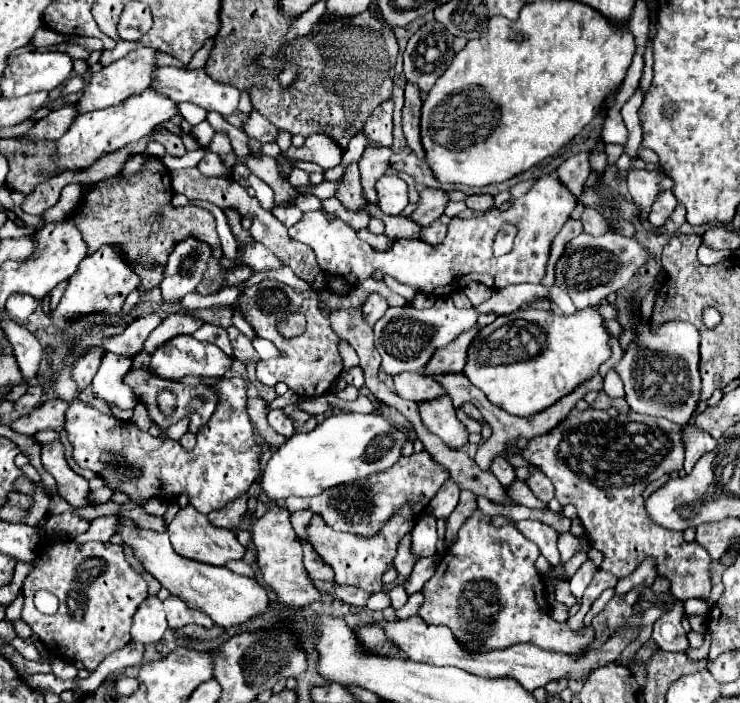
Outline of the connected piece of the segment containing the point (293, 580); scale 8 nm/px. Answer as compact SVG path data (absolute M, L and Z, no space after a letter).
M270 508L256 524L254 524L254 544L258 548L258 566L262 570L264 582L278 594L284 604L304 606L320 600L320 592L314 588L312 580L306 574L302 562L302 544L298 534L290 524L290 512L286 508Z

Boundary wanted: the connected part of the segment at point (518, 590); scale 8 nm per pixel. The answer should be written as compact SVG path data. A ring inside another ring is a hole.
M474 510L472 516L460 526L456 542L446 550L436 566L436 574L424 584L422 596L424 604L420 606L420 616L430 624L444 624L456 634L456 640L468 652L492 652L496 648L508 648L520 642L536 644L544 650L580 654L594 640L594 628L588 626L582 634L574 634L566 624L554 622L548 616L546 592L542 576L538 574L534 562L540 556L540 550L532 540L528 540L514 524L496 528L490 516L484 516L482 510Z

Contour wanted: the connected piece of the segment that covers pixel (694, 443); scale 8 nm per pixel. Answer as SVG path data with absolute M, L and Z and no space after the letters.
M692 424L684 428L684 442L686 442L686 460L684 460L686 472L692 470L692 466L698 462L698 458L704 452L714 450L714 446L716 446L716 440L710 434L700 432L698 428L692 428Z

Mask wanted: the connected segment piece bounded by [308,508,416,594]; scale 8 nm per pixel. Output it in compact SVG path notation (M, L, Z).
M402 508L400 512L396 512L388 524L384 524L384 528L372 536L372 538L364 538L364 536L356 536L356 534L342 534L342 532L334 532L330 526L324 524L324 520L316 514L308 526L308 536L310 542L314 546L314 550L318 552L318 556L330 564L336 572L336 582L344 584L344 586L356 586L360 590L366 590L368 594L374 592L382 592L382 574L392 568L392 560L396 554L396 544L400 542L400 538L410 532L414 528L416 516L412 514L410 508Z

